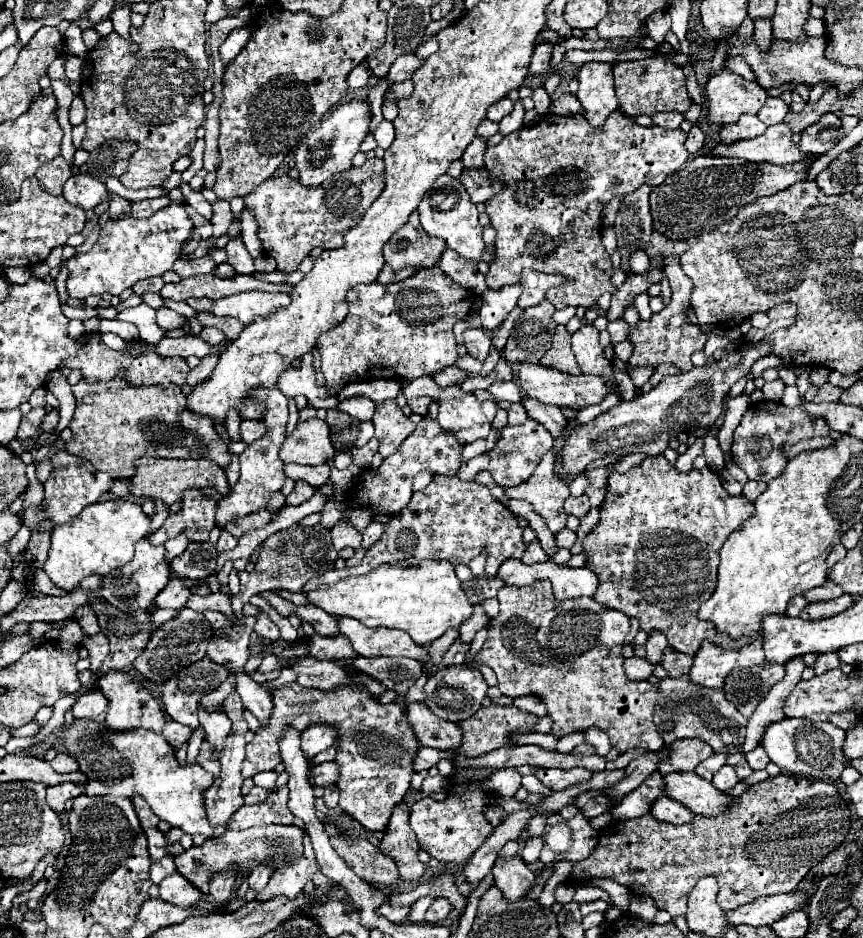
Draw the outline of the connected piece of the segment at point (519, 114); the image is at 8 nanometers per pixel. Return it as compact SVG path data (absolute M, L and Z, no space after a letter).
M516 102L514 104L514 110L508 116L502 118L502 122L500 122L500 134L502 136L508 136L510 132L518 130L522 126L522 118L524 118L524 108L522 108L520 102Z

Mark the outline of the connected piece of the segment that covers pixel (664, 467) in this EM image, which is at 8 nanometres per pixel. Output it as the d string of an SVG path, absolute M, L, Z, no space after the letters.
M652 456L644 458L642 464L630 468L626 474L612 474L608 478L606 498L600 506L600 522L584 540L590 568L600 578L600 586L592 598L606 608L638 618L644 632L664 632L668 646L678 652L692 656L704 640L716 640L716 644L722 644L724 648L740 648L746 640L732 642L728 636L714 632L712 624L696 618L696 612L714 592L720 546L752 516L754 504L744 496L730 496L724 490L718 472L708 466L702 470L678 472L664 456Z

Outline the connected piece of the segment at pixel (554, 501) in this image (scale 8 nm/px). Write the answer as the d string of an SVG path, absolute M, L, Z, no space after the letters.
M552 450L540 460L532 476L524 480L522 484L508 488L506 496L530 502L534 506L534 512L544 518L552 534L558 534L566 526L564 500L570 496L570 492L568 492L566 482L560 480L554 472Z

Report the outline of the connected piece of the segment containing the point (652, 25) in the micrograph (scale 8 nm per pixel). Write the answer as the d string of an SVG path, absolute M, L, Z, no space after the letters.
M658 10L647 18L646 25L648 36L660 46L665 40L666 33L671 29L671 18L667 12Z

